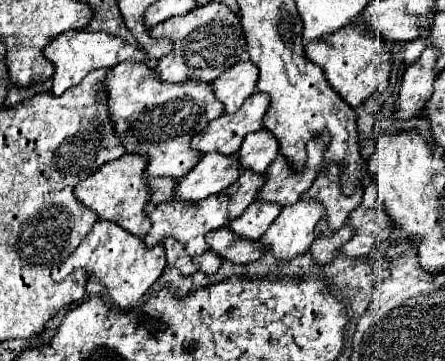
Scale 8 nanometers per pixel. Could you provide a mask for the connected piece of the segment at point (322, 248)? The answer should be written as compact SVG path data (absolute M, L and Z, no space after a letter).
M320 219L318 231L316 231L316 239L314 239L312 245L310 245L312 261L314 261L316 265L326 265L326 263L330 263L330 261L336 257L334 249L338 249L340 245L344 245L344 243L352 237L352 233L354 233L354 231L348 229L348 225L340 227L338 231L330 231L328 225L326 225L326 221Z

